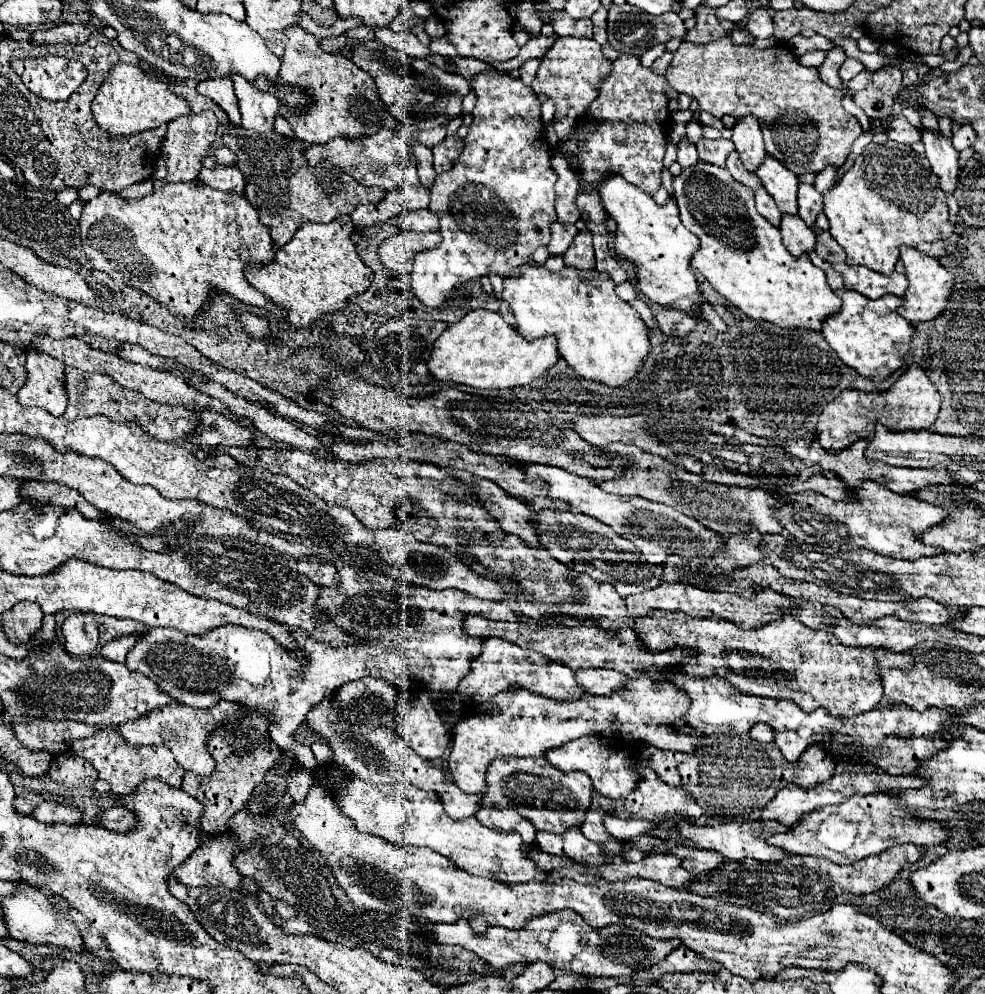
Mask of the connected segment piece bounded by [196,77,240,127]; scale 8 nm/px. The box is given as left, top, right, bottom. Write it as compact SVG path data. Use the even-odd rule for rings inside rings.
M228 77L226 79L206 79L206 81L200 81L196 91L200 95L210 97L216 105L220 105L226 111L228 121L230 121L232 127L240 127L238 99L234 95L234 87L232 87L232 81Z

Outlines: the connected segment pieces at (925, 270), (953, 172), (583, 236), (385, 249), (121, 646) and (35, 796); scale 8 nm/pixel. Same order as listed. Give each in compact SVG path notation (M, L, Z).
M904 247L900 255L902 255L902 263L906 267L906 277L910 281L908 293L904 295L904 305L900 307L900 315L904 319L912 321L912 325L940 317L948 309L948 299L954 291L954 277L936 259L928 257L926 253L920 253L918 249Z
M922 131L922 143L926 145L926 157L932 165L932 171L940 179L940 189L944 193L954 193L958 185L958 151L952 143L942 135L934 135L930 131Z
M582 231L574 237L568 253L564 253L566 267L574 267L578 271L590 271L594 269L594 249L592 249L592 233Z
M398 231L394 237L388 237L378 253L380 261L398 273L412 273L412 259L416 253L434 249L442 241L440 233L412 233L412 231Z
M116 637L116 641L106 643L100 649L100 657L108 659L108 661L116 661L116 663L124 663L128 651L136 645L136 641L132 641L132 637Z
M24 789L20 795L16 795L16 799L14 799L14 809L16 809L16 813L24 813L24 815L32 815L32 811L42 803L44 799L42 799L42 795L40 793L34 793L34 791L28 791L28 789Z

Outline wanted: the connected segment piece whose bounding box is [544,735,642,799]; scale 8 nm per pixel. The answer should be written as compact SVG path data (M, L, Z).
M578 737L576 741L568 741L562 747L550 749L548 753L544 753L544 757L564 773L584 771L592 779L594 789L610 799L626 799L628 793L632 793L642 779L640 773L630 765L630 745L624 745L624 741L612 741L612 737Z

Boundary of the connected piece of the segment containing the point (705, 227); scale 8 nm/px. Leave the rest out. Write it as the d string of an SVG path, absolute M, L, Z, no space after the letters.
M702 161L692 169L682 169L682 173L674 177L672 185L684 227L688 227L700 239L700 249L692 257L692 267L700 271L722 297L742 309L750 319L768 321L782 329L820 331L822 323L834 313L838 313L842 301L830 289L824 271L812 265L808 255L792 257L788 253L788 249L782 245L780 231L756 211L752 189L734 181L726 169Z

